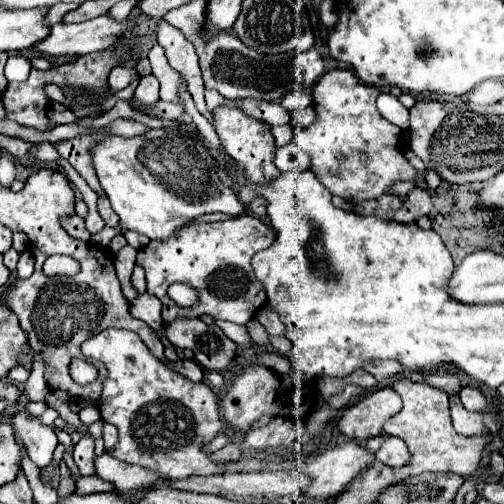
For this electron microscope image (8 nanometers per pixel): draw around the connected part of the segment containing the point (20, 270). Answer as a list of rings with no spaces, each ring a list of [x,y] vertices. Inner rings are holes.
[[[22,252],[22,254],[20,254],[20,260],[18,260],[16,274],[18,274],[18,278],[28,278],[32,272],[34,272],[32,254],[30,254],[30,252]]]

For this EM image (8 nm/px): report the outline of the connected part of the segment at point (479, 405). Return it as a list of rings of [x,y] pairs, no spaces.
[[[466,386],[460,390],[460,400],[462,400],[462,406],[470,412],[486,412],[488,410],[488,402],[484,398],[484,394],[478,390],[478,388],[472,388],[472,386]]]

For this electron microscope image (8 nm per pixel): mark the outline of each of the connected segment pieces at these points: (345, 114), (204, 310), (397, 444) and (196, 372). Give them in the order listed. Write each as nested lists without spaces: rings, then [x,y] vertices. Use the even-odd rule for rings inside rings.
[[[330,70],[312,88],[314,110],[318,114],[316,122],[296,132],[296,140],[312,156],[310,170],[316,174],[320,184],[324,184],[334,196],[340,196],[352,204],[362,204],[382,194],[390,194],[394,182],[414,180],[418,176],[418,170],[404,158],[400,150],[400,128],[384,120],[376,108],[378,94],[380,90],[376,86],[364,84],[352,70]]]
[[[254,216],[230,218],[212,224],[186,224],[168,240],[152,240],[146,248],[138,250],[136,262],[146,270],[148,292],[162,302],[162,320],[176,318],[200,318],[208,314],[218,320],[234,324],[246,324],[254,318],[258,308],[266,304],[264,288],[256,280],[250,260],[256,252],[268,248],[274,242],[274,232],[262,220]],[[170,284],[188,284],[196,288],[198,302],[190,308],[182,308],[168,298]]]
[[[386,436],[382,448],[376,452],[376,460],[388,466],[404,466],[408,464],[410,456],[408,456],[408,446],[404,440],[394,438],[394,436]]]
[[[182,358],[182,360],[174,362],[174,368],[176,368],[176,372],[180,372],[180,374],[182,374],[184,378],[188,378],[190,382],[202,382],[202,378],[204,378],[202,368],[200,368],[194,360]]]

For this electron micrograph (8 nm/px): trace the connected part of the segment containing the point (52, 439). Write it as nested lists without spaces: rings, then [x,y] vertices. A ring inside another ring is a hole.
[[[22,410],[12,416],[12,428],[16,436],[22,440],[24,448],[28,450],[28,456],[40,468],[44,468],[52,460],[52,454],[58,446],[54,426],[44,424],[38,416],[32,416]]]

